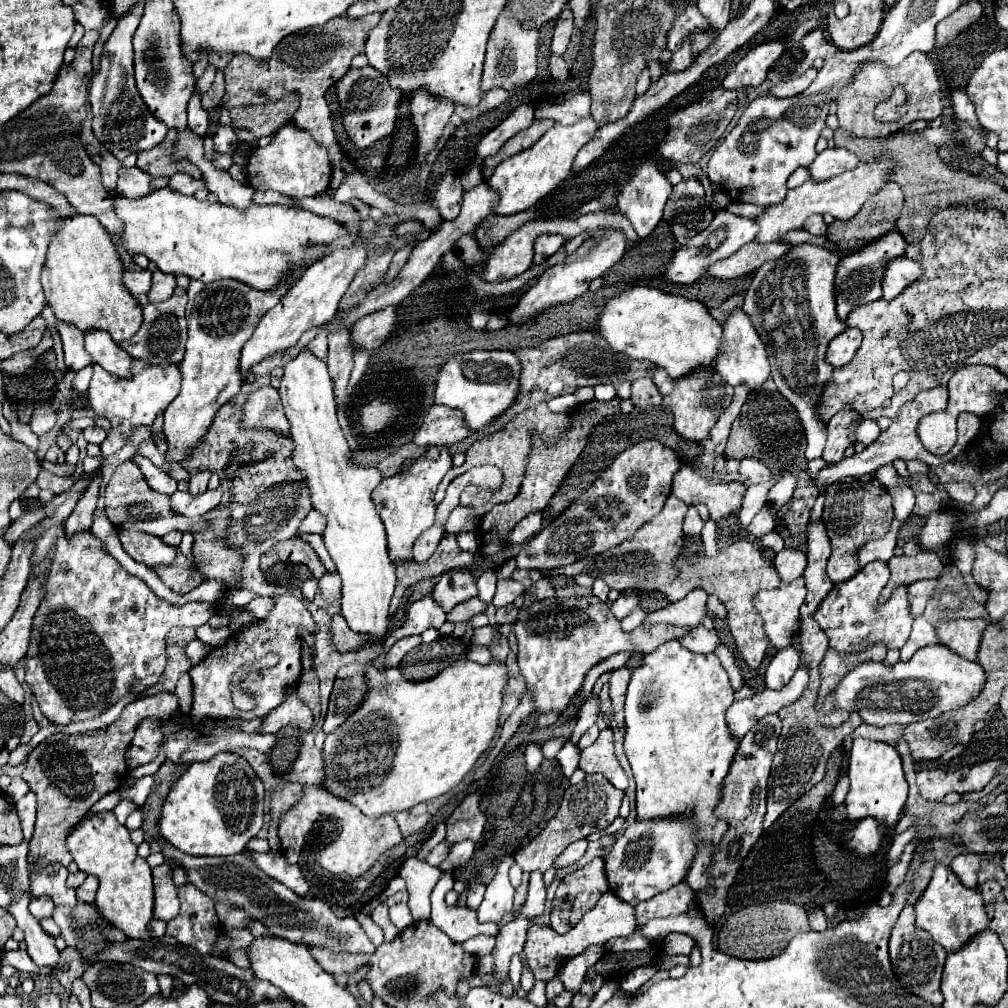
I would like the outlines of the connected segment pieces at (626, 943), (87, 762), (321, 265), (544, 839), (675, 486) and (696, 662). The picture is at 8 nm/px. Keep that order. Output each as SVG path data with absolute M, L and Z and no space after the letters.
M636 929L632 936L610 940L610 942L606 942L604 946L612 952L643 951L650 948L650 942L644 938L644 935L640 930Z
M160 692L156 696L146 696L146 698L140 698L132 704L128 704L120 718L116 722L112 722L110 726L106 728L100 728L96 732L84 732L84 734L52 734L48 736L44 742L40 742L28 756L26 760L26 770L22 774L22 778L28 782L30 790L36 794L38 798L38 814L36 814L36 828L34 828L34 836L30 840L30 854L28 854L28 860L32 862L32 858L42 858L46 862L60 862L62 866L68 866L72 862L72 856L66 848L66 830L70 826L74 826L78 820L82 820L82 816L90 810L90 806L94 802L98 802L102 796L118 790L126 776L128 776L128 766L126 766L126 748L130 746L132 738L134 738L134 730L138 726L140 720L144 718L160 718L160 720L168 720L170 716L174 716L178 712L178 698L174 694L168 694L168 692Z
M358 240L356 244L352 244L348 248L336 248L330 254L326 254L322 260L314 262L302 274L302 278L288 290L288 294L284 294L282 300L262 316L252 338L244 344L242 356L240 356L242 378L246 378L252 372L252 366L262 362L264 358L292 348L304 332L318 328L322 324L328 324L336 316L340 298L348 290L348 286L354 280L354 276L358 274L358 270L366 264L366 260L368 260L368 248L362 240Z
M586 774L586 778L578 784L572 784L562 798L560 810L556 812L556 816L548 822L548 826L524 848L518 850L516 854L516 864L524 870L524 872L546 872L554 858L572 842L580 840L580 838L588 838L592 832L600 832L606 830L614 818L618 816L620 810L620 802L624 798L624 792L614 788L612 784L608 784L608 780L604 780L604 776L600 774Z
M684 464L684 466L676 472L674 482L672 482L672 494L674 494L676 498L684 500L688 506L698 504L698 502L706 504L708 510L710 510L710 518L712 518L712 520L718 520L718 518L722 518L722 516L726 516L726 514L732 514L732 512L738 512L740 506L742 506L742 484L738 484L738 482L726 482L726 484L724 484L724 482L712 482L712 480L708 480L708 478L698 476L688 464Z
M676 640L660 644L654 652L646 654L642 658L642 664L634 668L632 680L628 684L626 708L624 708L624 714L626 714L624 748L626 748L626 756L636 778L638 820L660 818L660 816L668 816L676 812L694 812L700 826L700 832L698 832L700 842L698 842L694 864L686 876L686 882L690 884L694 892L710 888L708 876L706 876L706 868L712 862L710 844L718 844L722 834L728 828L726 822L716 820L712 816L712 808L716 806L716 800L720 798L722 780L738 748L738 742L730 734L724 720L724 712L732 702L734 702L734 690L730 686L728 674L722 668L720 660L714 654L690 652L682 648Z

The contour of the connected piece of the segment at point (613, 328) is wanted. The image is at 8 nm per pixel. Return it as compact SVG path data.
M634 286L630 290L616 294L614 298L610 298L604 304L598 320L594 322L592 332L602 336L614 352L622 352L634 360L648 360L648 362L664 368L672 378L680 378L698 366L714 366L714 358L716 358L720 338L722 338L720 322L710 316L708 308L702 302L688 300L688 298L668 294L658 288L648 288L648 286Z

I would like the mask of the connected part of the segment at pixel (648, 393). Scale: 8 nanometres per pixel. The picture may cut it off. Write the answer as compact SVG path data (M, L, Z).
M640 378L640 380L632 382L630 400L632 400L636 410L642 410L642 408L648 408L648 406L660 406L662 396L660 396L656 384L652 382L652 378Z

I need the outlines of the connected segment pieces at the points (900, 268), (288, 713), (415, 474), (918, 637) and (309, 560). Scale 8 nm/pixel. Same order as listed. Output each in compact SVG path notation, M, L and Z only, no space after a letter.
M900 256L900 258L892 258L882 272L882 292L884 292L884 300L892 300L896 298L908 284L912 284L918 276L922 274L922 268L918 262Z
M290 686L284 690L284 700L280 706L276 706L268 716L262 718L260 732L276 734L284 726L294 726L302 732L308 732L314 724L314 716L310 708L298 698L296 686Z
M440 448L440 458L438 460L426 460L426 458L418 458L412 466L408 466L406 470L400 470L398 474L384 478L376 490L372 492L372 500L376 506L378 516L382 518L384 526L386 526L386 534L388 534L388 552L390 552L390 560L394 562L402 562L402 560L410 560L412 558L412 546L416 542L416 538L432 526L434 522L434 492L436 486L442 482L444 474L452 468L452 456L448 454L446 448Z
M916 616L914 626L912 626L912 634L910 634L908 642L904 644L904 648L900 650L900 660L908 660L918 648L928 646L928 644L938 644L934 626L924 616Z
M294 536L294 538L290 538L290 540L286 540L286 542L280 542L280 544L276 544L274 548L270 548L264 556L262 556L262 570L268 570L272 564L276 564L276 562L296 562L296 564L306 564L312 572L314 572L314 578L318 578L320 580L320 576L324 576L324 572L326 572L326 568L322 566L322 562L320 562L320 558L318 558L318 554L314 552L314 548L306 542L306 540L302 540L302 538L298 538L298 536Z

